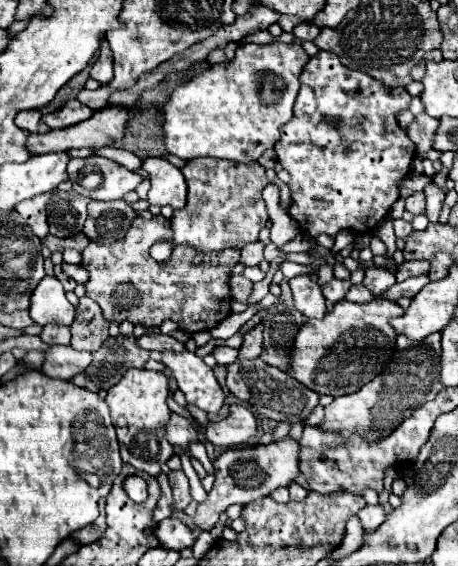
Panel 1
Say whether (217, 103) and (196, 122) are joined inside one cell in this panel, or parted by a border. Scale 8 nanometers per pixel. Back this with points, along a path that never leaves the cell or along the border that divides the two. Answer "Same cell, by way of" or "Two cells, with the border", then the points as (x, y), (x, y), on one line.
Same cell, by way of (207, 116)

